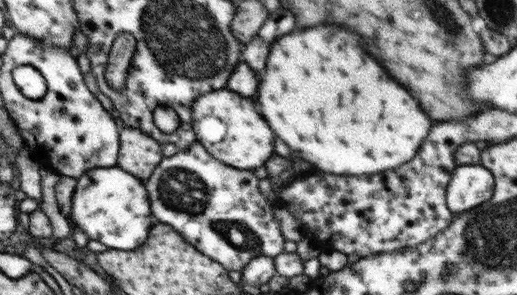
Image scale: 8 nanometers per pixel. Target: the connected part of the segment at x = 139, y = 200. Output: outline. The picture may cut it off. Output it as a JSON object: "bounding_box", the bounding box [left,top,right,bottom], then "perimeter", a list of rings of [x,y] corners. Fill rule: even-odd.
{"bounding_box":[71,165,157,250],"perimeter":[[[117,165],[88,170],[77,179],[71,220],[91,240],[105,242],[105,246],[117,250],[133,250],[141,246],[147,240],[151,226],[157,222],[151,216],[147,190],[141,180]]]}

